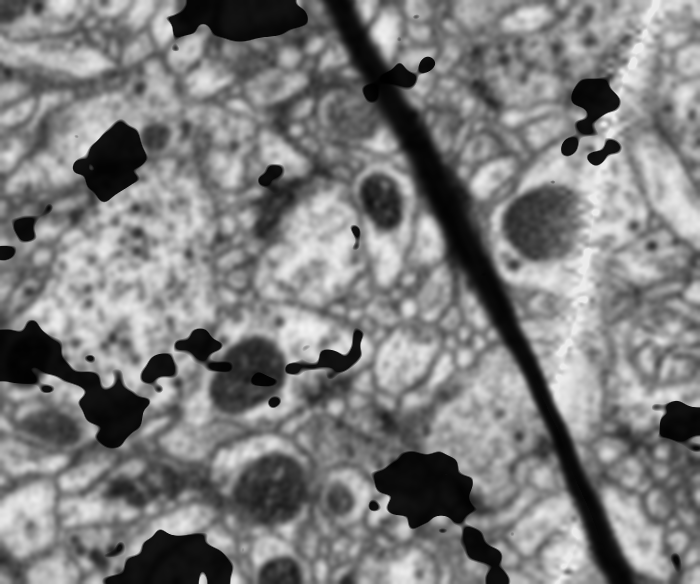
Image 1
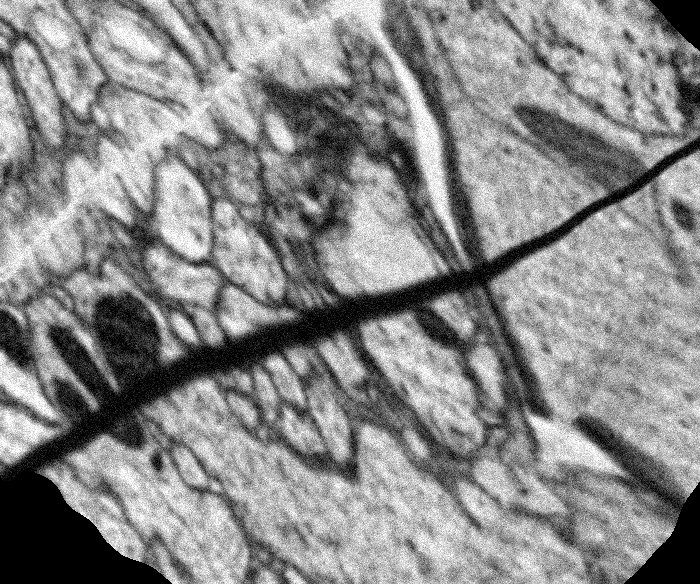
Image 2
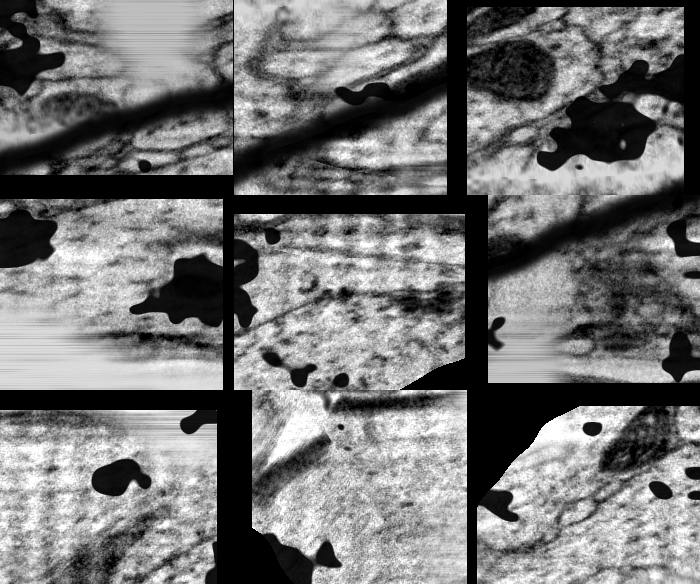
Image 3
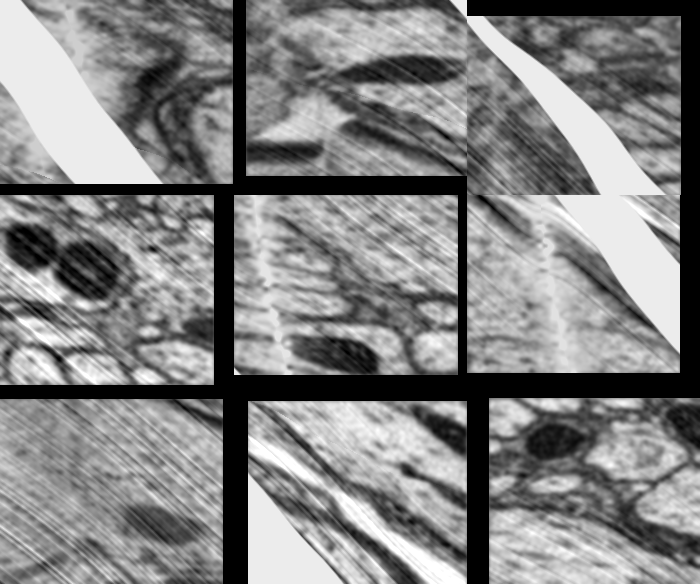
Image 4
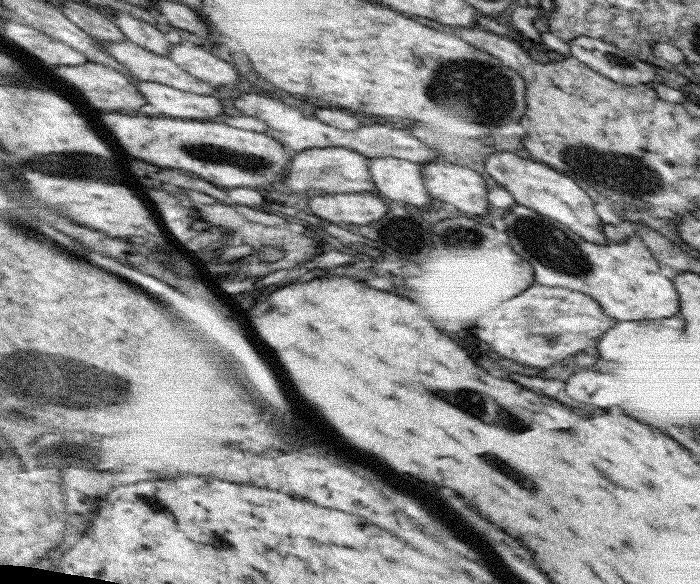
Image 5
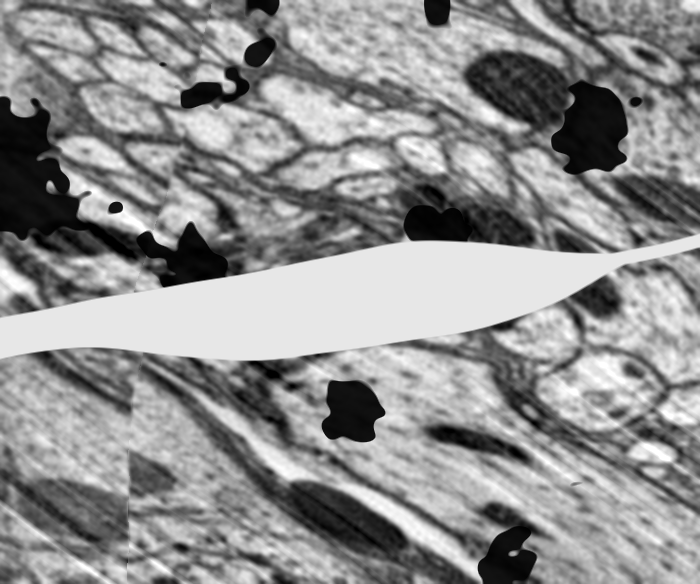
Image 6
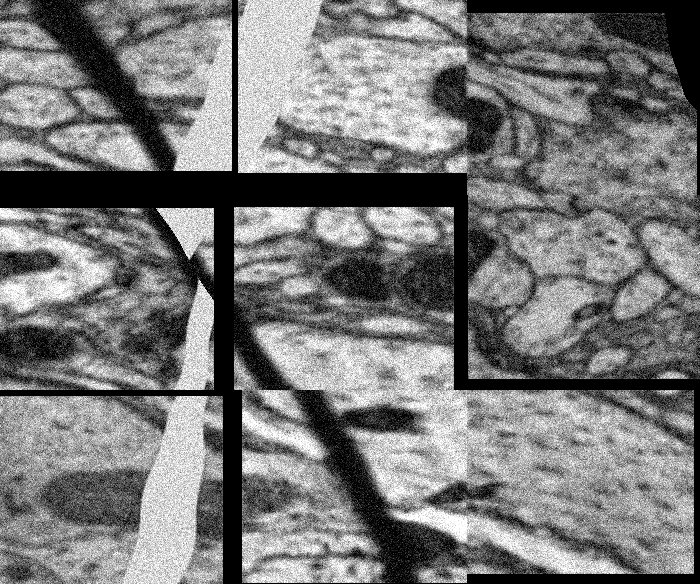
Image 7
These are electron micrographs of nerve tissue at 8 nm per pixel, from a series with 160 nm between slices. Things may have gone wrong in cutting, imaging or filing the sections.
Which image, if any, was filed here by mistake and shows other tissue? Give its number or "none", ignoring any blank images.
1

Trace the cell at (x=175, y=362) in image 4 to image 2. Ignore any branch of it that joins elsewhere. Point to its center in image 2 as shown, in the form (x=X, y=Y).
(x=30, y=70)

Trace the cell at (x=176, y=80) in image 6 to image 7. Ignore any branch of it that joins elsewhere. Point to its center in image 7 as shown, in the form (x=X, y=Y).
(x=61, y=68)

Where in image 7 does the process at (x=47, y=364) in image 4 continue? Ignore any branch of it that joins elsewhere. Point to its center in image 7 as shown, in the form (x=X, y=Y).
(x=346, y=230)

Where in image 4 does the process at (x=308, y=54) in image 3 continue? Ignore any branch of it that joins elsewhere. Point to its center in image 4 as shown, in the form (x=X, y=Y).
(x=629, y=127)

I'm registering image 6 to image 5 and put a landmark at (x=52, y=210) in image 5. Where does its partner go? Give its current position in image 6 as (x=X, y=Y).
(x=63, y=291)

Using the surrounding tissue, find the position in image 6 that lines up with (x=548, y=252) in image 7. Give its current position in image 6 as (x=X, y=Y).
(x=597, y=312)

